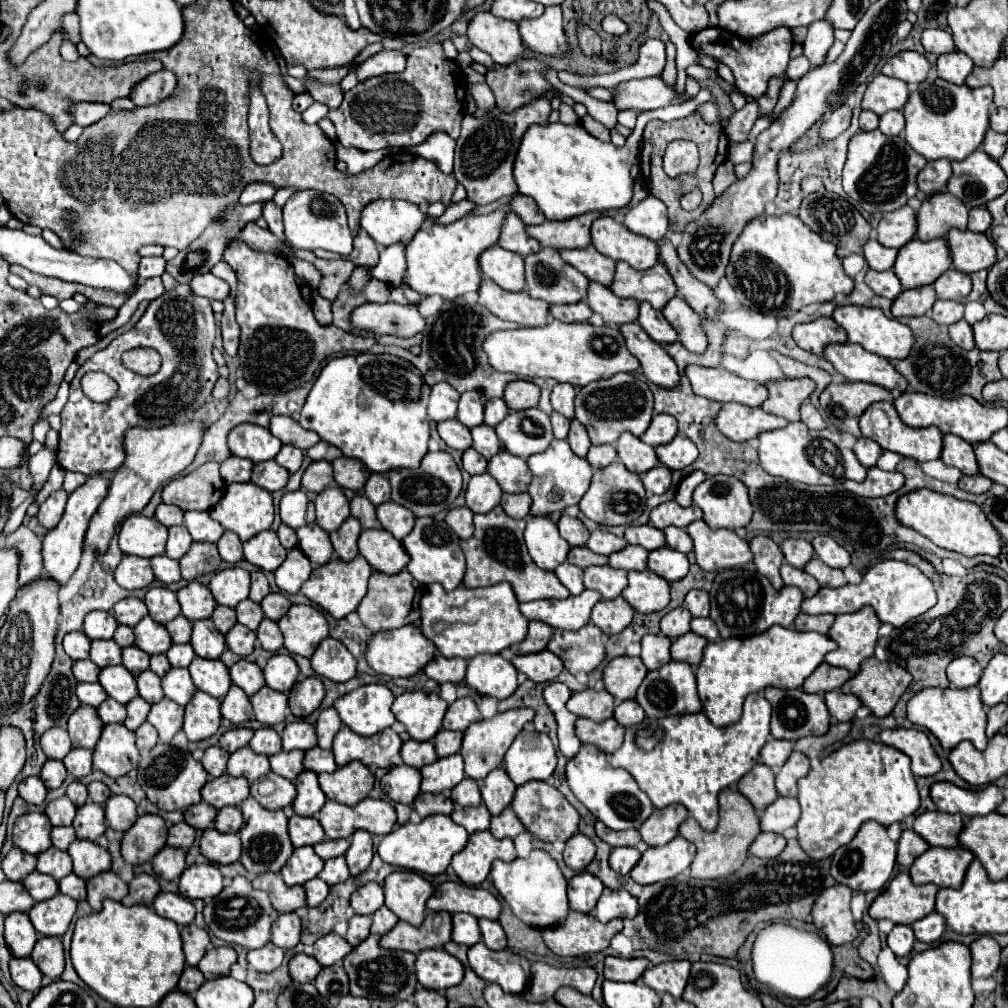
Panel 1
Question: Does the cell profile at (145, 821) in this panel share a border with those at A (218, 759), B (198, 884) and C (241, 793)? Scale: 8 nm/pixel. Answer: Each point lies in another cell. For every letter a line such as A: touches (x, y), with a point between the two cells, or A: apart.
A: apart
B: apart
C: apart

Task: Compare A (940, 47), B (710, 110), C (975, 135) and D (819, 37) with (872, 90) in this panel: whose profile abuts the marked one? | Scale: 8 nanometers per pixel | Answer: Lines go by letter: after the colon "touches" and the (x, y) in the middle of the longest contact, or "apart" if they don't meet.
A: apart
B: apart
C: touches (905, 101)
D: apart

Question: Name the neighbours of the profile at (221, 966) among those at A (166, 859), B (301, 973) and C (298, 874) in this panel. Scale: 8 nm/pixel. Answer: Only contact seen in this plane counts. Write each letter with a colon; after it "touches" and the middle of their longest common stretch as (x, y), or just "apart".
A: apart
B: apart
C: apart

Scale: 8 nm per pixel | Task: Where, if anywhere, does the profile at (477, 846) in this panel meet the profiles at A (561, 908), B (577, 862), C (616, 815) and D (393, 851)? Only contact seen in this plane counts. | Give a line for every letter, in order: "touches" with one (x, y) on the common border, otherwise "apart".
A: touches (501, 860)
B: apart
C: apart
D: touches (460, 850)

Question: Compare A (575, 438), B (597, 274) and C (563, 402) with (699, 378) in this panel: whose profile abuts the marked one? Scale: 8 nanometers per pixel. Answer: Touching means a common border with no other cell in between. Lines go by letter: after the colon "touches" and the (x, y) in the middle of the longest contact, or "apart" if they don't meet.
A: apart
B: apart
C: apart

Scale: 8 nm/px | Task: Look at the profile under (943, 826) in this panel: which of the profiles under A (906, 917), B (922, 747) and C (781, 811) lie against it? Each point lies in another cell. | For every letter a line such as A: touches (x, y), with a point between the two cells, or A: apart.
A: apart
B: apart
C: apart

